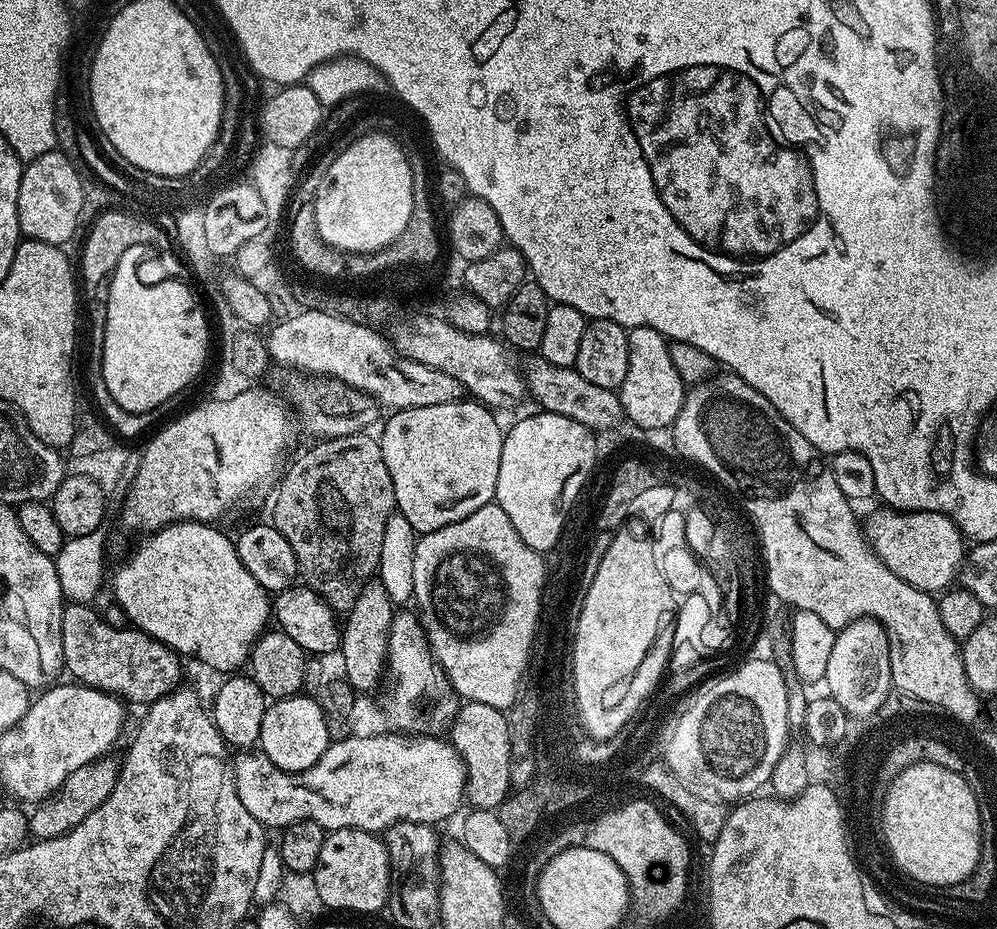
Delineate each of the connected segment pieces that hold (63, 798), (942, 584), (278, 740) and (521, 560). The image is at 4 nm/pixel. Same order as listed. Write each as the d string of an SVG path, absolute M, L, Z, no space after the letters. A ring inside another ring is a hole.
M115 755L100 756L94 762L86 762L86 766L78 766L66 782L62 782L60 789L49 796L46 800L41 800L35 805L36 809L30 812L30 832L36 840L54 840L58 836L66 836L74 826L78 826L106 798L110 798L110 790L114 790L114 782L118 782L121 761L115 760Z
M880 506L877 512L869 514L868 521L863 521L862 527L868 547L875 550L876 557L890 571L898 574L902 582L929 594L943 593L953 583L954 577L959 573L960 565L966 559L965 537L961 536L955 522L940 512L901 512L899 508Z
M307 694L269 703L267 710L264 711L258 748L266 754L266 758L270 758L270 762L274 762L274 766L278 766L284 772L301 772L314 766L314 762L318 762L318 758L322 758L322 754L328 749L329 743L322 706L318 706L318 702L314 702Z
M495 502L482 506L474 510L462 522L454 522L450 526L442 526L442 530L425 532L417 539L414 550L414 597L415 607L418 609L420 624L424 628L424 633L428 635L428 647L432 650L435 663L439 665L441 671L447 677L447 683L453 688L464 702L482 702L482 706L494 706L501 710L508 710L513 701L513 693L519 682L521 669L523 669L525 653L531 650L530 637L533 635L532 624L539 616L539 594L541 593L541 581L545 575L545 557L534 551L514 530L514 522L506 518L506 510Z

